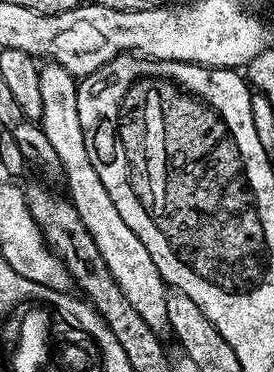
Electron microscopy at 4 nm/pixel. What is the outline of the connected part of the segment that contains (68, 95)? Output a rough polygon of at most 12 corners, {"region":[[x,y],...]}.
{"region":[[40,70],[41,126],[65,194],[109,273],[157,333],[167,297],[105,190],[77,117],[76,76]]}

